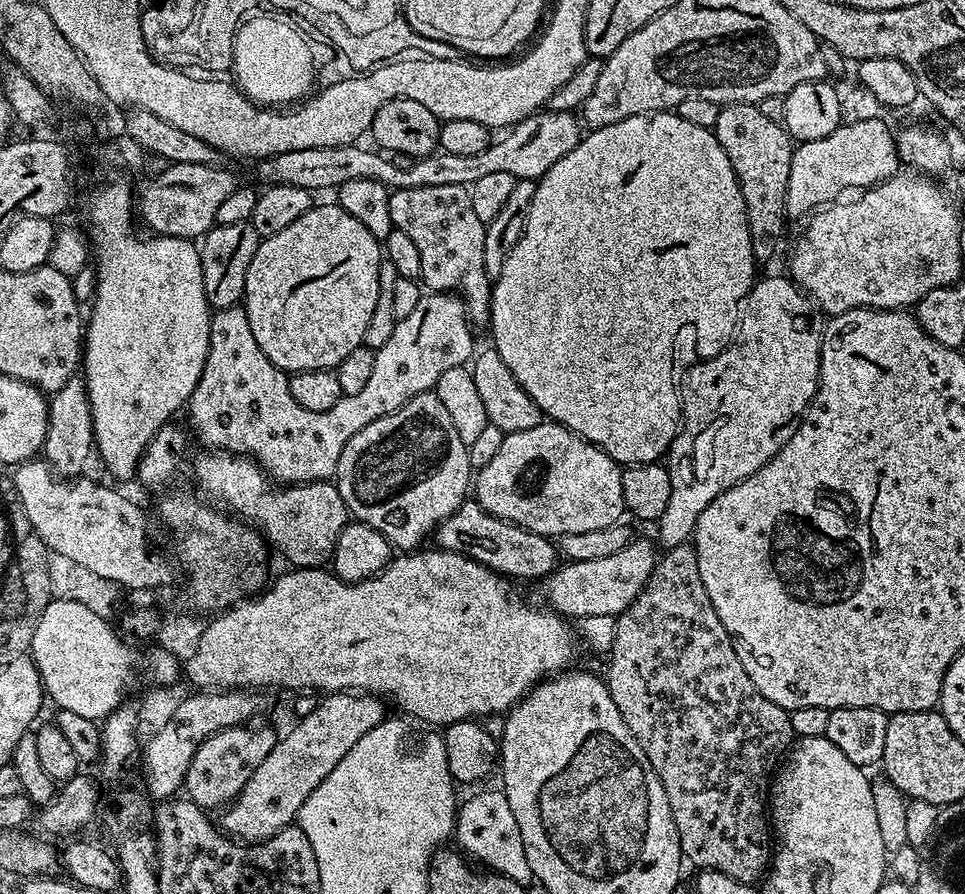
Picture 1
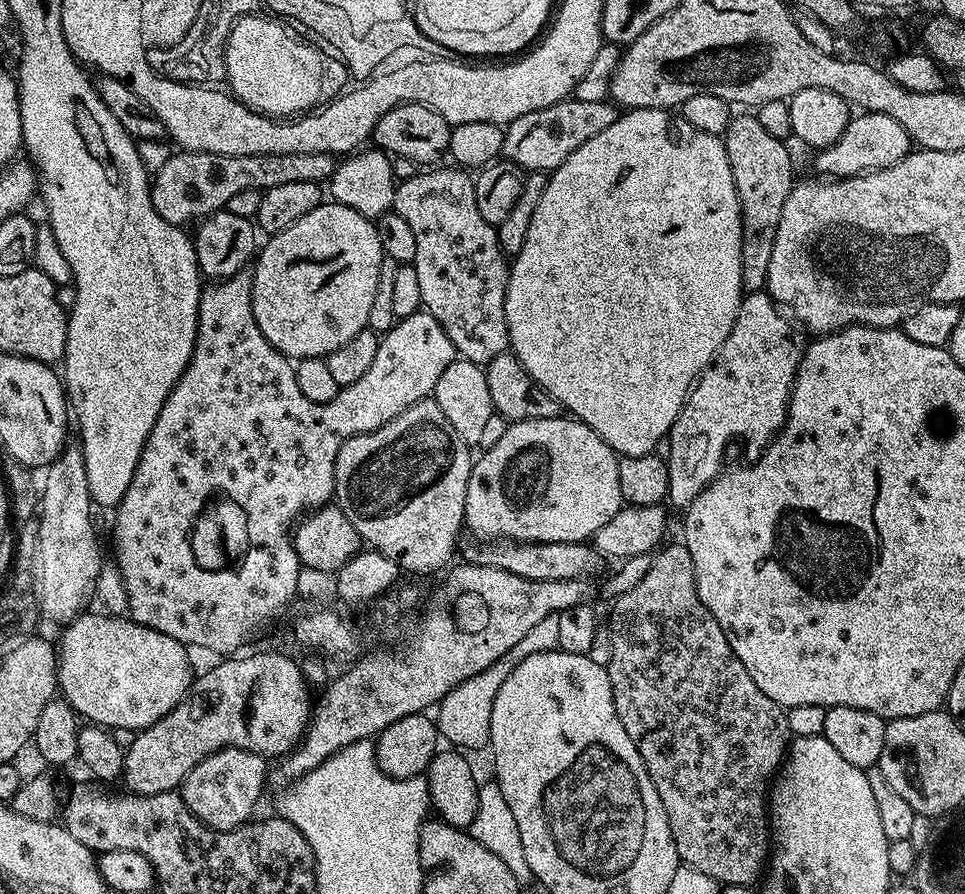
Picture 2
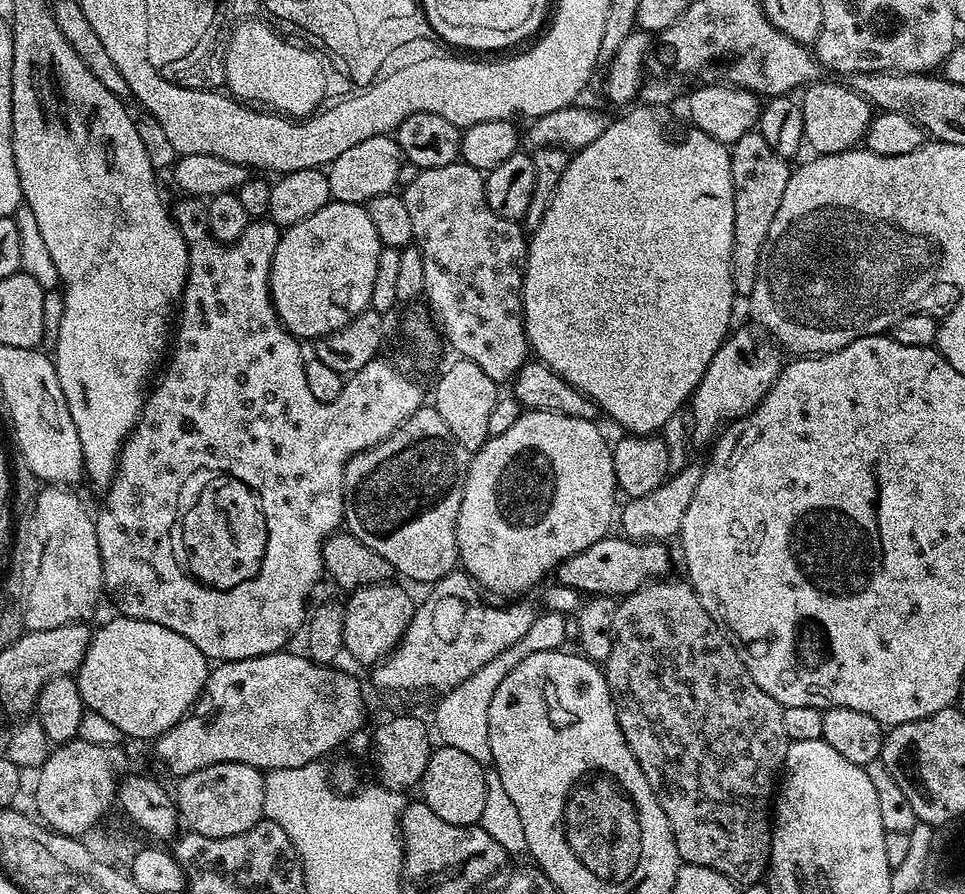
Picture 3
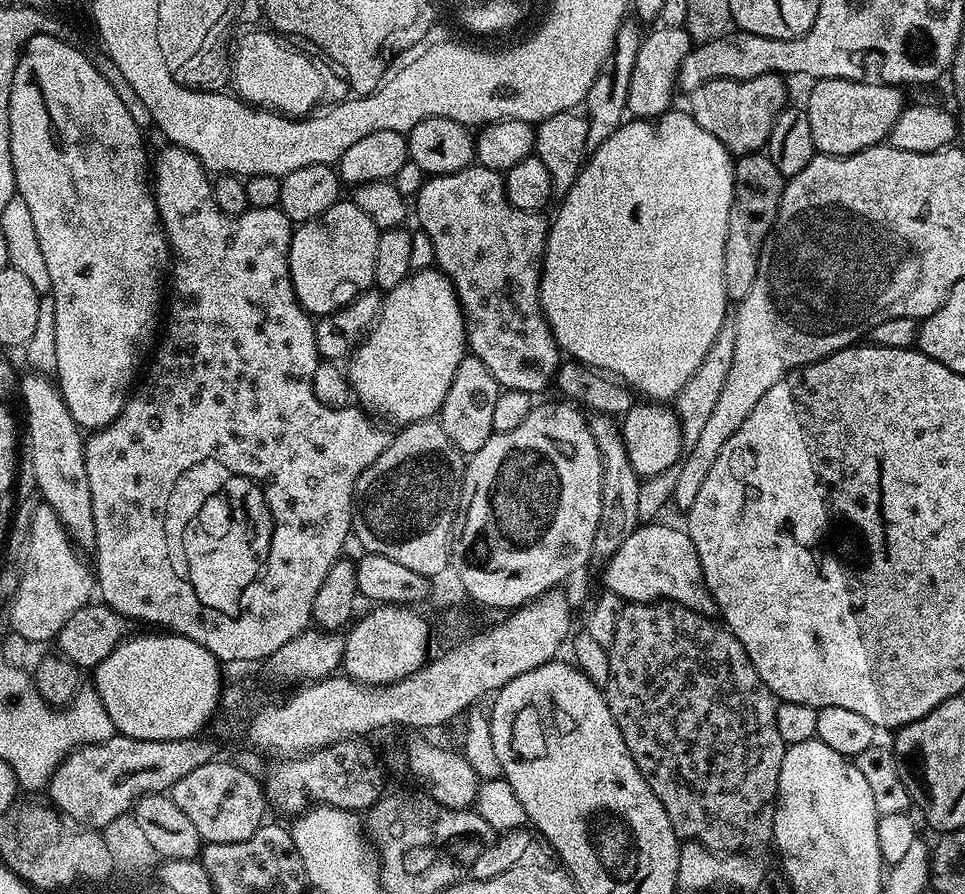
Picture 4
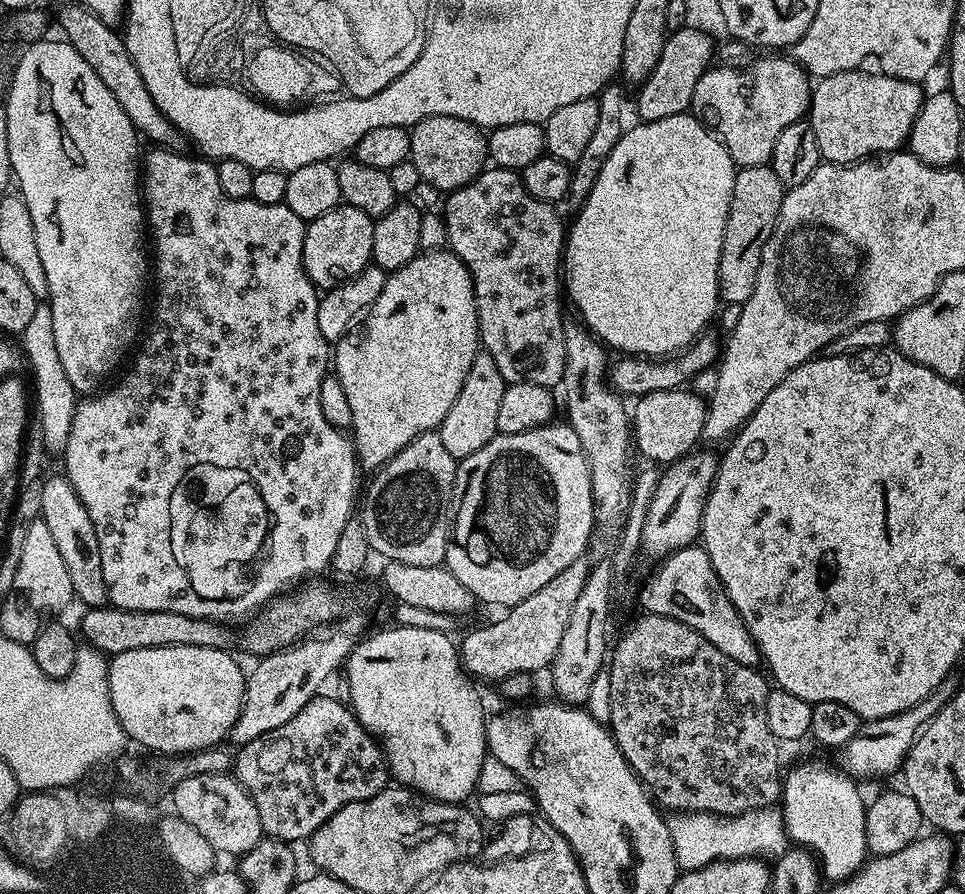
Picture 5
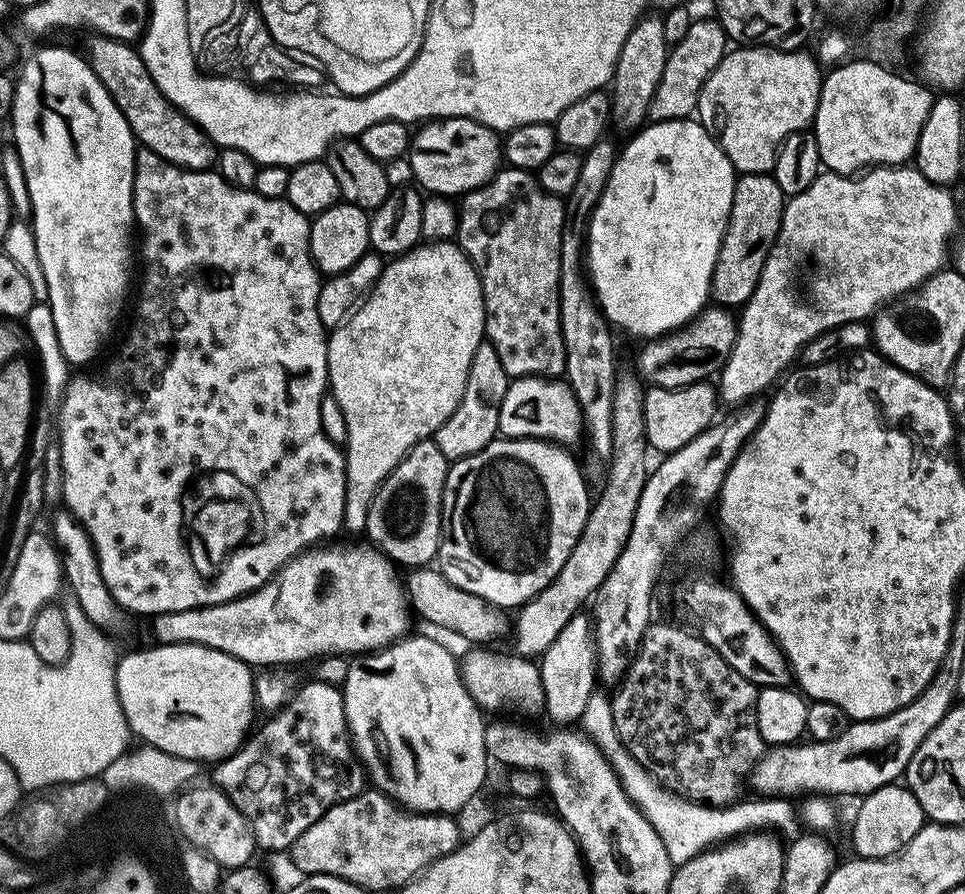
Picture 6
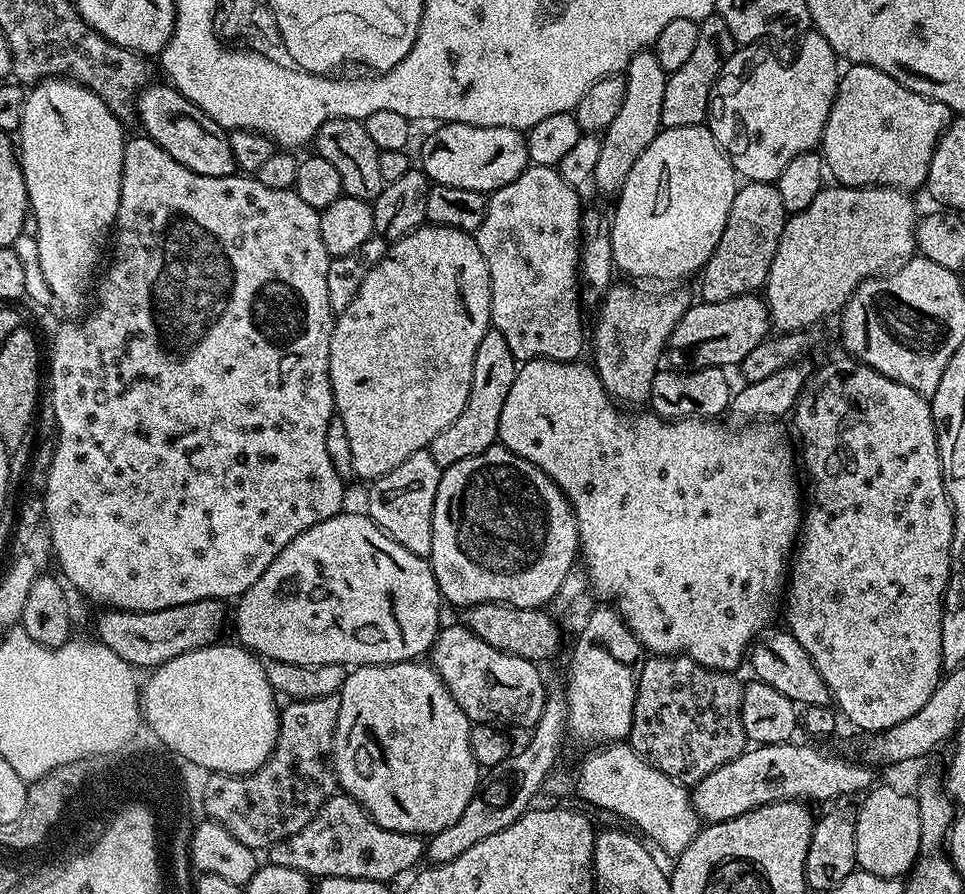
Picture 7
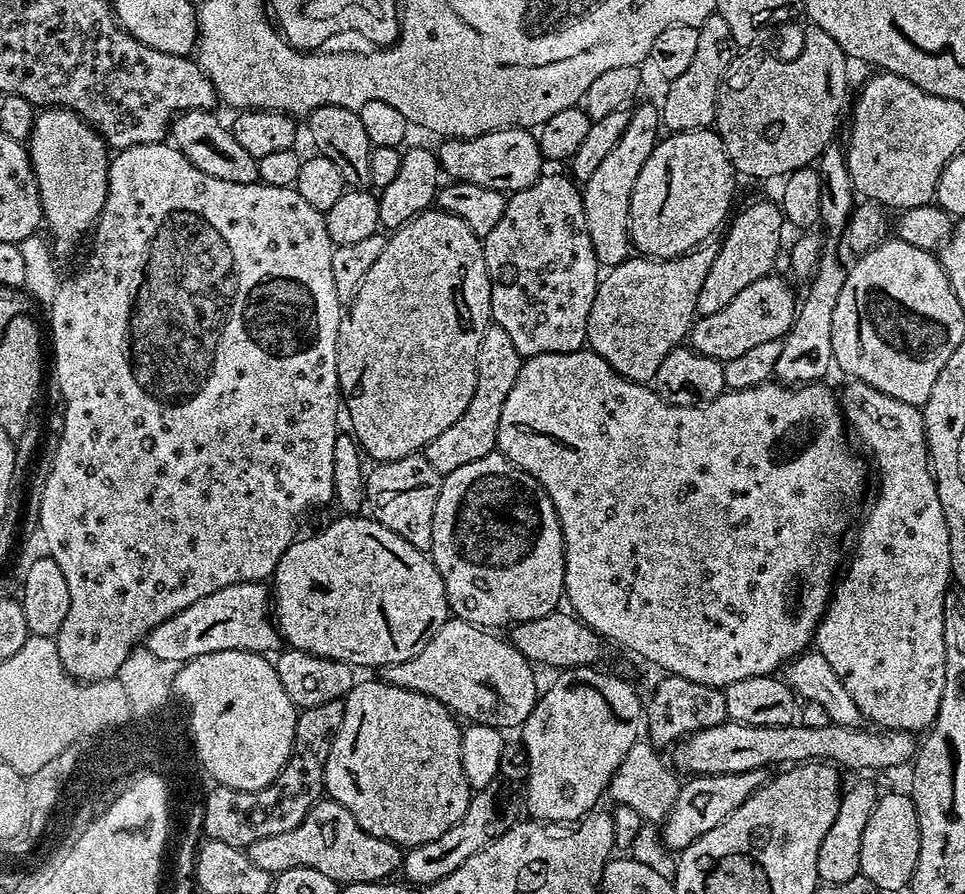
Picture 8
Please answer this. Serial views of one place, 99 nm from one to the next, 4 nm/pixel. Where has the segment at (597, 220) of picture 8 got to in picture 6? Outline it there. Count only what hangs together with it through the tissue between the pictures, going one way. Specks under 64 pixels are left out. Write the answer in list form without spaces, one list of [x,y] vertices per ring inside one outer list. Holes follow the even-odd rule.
[[[662,19],[641,20],[626,38],[622,46],[622,54],[618,54],[616,69],[610,81],[610,99],[612,102],[611,123],[620,128],[636,130],[649,119],[648,111],[652,105],[654,94],[658,90],[658,82],[662,78],[662,70],[668,61],[670,45],[662,34]]]

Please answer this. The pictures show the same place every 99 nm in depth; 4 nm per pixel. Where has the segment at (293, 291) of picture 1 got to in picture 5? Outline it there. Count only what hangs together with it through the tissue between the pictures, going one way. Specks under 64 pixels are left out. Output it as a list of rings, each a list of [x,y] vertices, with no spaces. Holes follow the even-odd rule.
[[[337,206],[322,214],[317,220],[307,221],[304,230],[302,258],[306,274],[317,289],[327,290],[357,276],[369,267],[374,246],[373,217],[362,214],[362,210]]]

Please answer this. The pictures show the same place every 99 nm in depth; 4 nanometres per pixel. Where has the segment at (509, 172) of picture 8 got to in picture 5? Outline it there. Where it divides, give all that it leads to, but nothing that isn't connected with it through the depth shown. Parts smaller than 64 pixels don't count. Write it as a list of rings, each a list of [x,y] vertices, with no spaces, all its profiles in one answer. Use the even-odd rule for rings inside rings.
[[[431,116],[419,120],[411,129],[411,160],[416,167],[415,175],[428,184],[441,188],[444,194],[453,188],[461,188],[484,171],[489,163],[488,142],[485,133],[469,120],[453,120]]]

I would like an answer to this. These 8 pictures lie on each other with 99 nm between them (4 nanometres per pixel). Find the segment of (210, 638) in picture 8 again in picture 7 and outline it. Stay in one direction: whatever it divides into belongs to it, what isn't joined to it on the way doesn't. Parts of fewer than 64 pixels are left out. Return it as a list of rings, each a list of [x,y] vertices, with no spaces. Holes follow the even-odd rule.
[[[199,600],[152,612],[105,609],[96,622],[96,636],[101,644],[133,668],[142,666],[150,670],[184,653],[214,644],[219,639],[218,630],[224,620],[222,608],[217,601]]]

